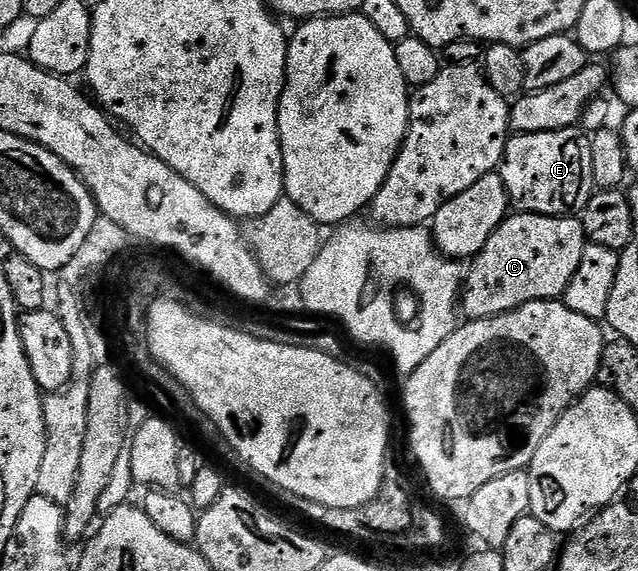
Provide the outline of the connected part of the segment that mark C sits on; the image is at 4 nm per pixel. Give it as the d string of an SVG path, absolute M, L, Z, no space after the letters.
M530 212L506 216L495 234L487 238L487 246L468 265L459 297L460 311L464 315L466 312L469 320L482 320L527 302L564 297L575 270L579 270L586 243L580 219L573 216L540 216Z

